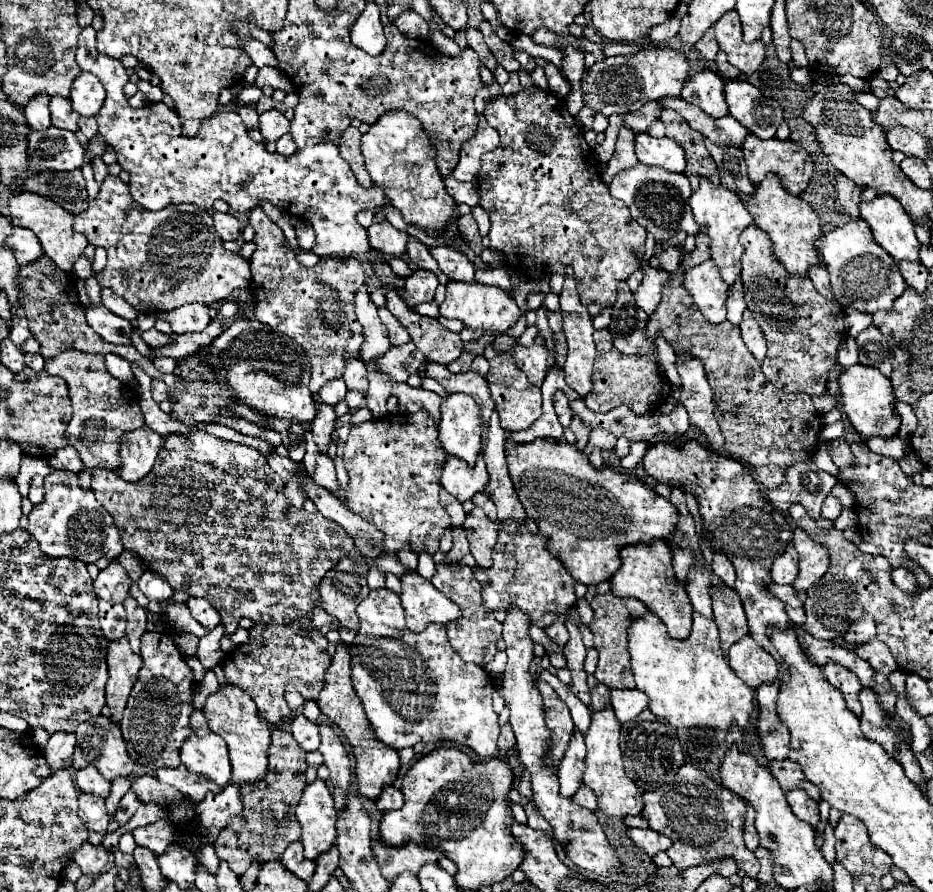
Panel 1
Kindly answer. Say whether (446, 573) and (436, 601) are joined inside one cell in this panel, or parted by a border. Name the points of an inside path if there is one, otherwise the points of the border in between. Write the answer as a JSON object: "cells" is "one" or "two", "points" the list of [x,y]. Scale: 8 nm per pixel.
{"cells":"two","points":[[430,580],[437,590],[444,592],[445,596],[448,596],[461,609],[461,615],[445,626]]}

